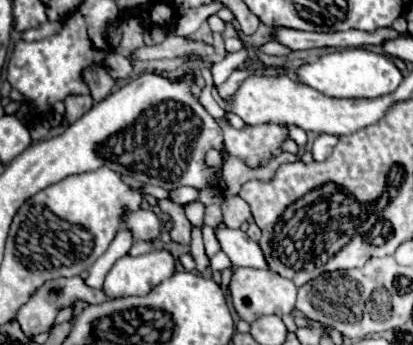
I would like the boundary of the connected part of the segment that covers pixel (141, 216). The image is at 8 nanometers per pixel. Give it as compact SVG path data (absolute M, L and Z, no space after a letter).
M138 210L134 214L126 216L126 226L132 230L132 234L136 236L136 240L156 240L156 236L160 236L160 220L156 218L154 212L148 210Z

